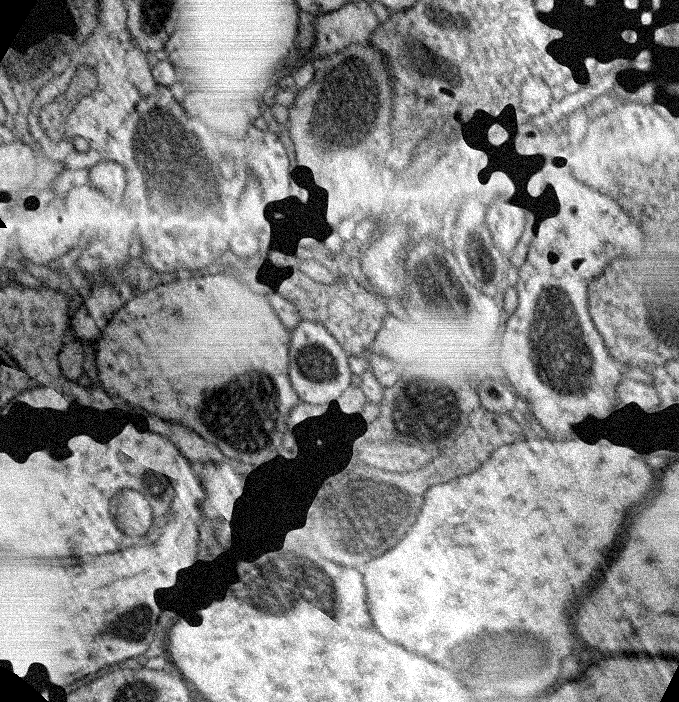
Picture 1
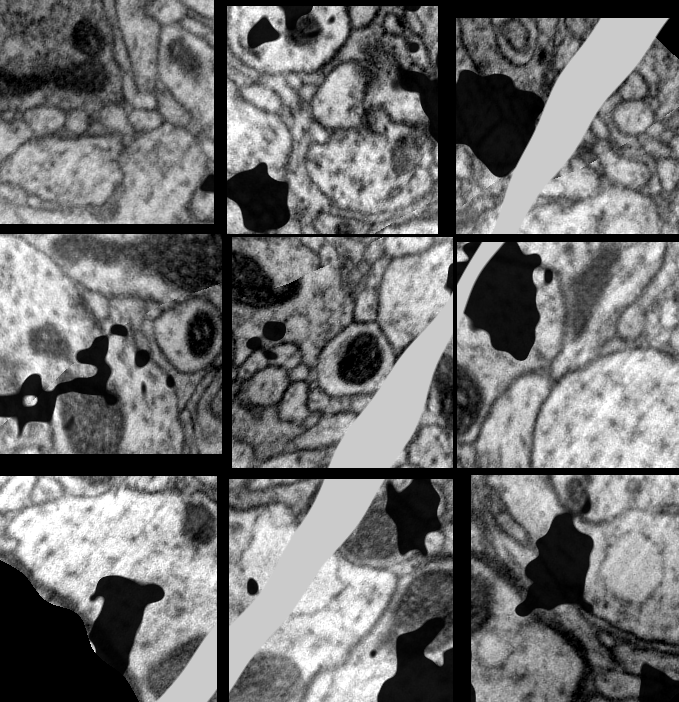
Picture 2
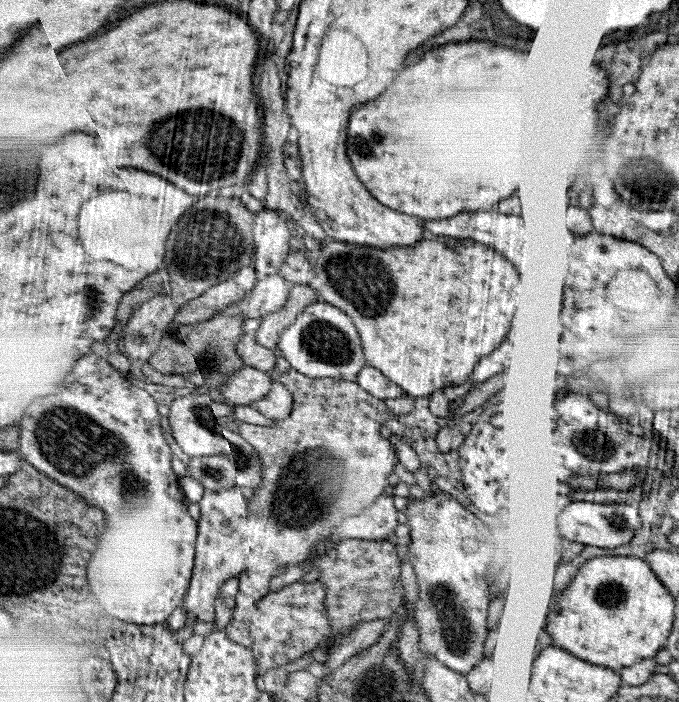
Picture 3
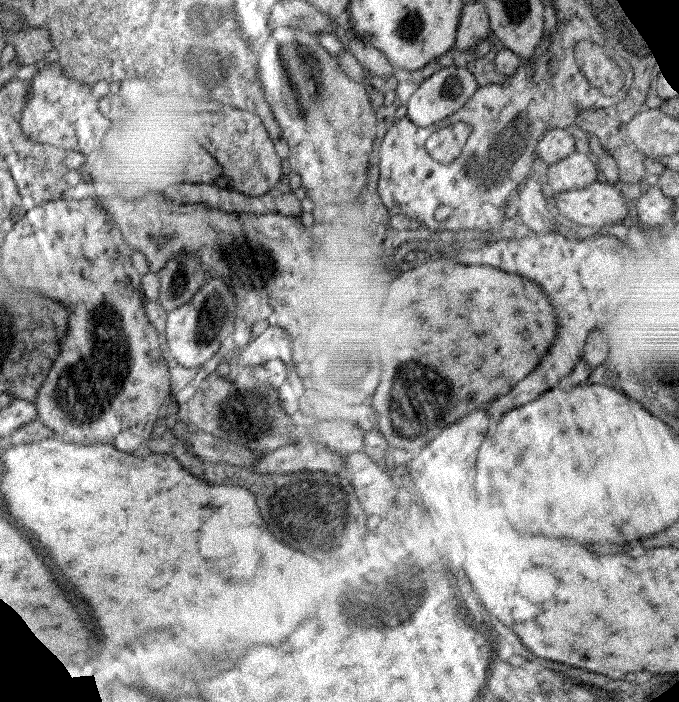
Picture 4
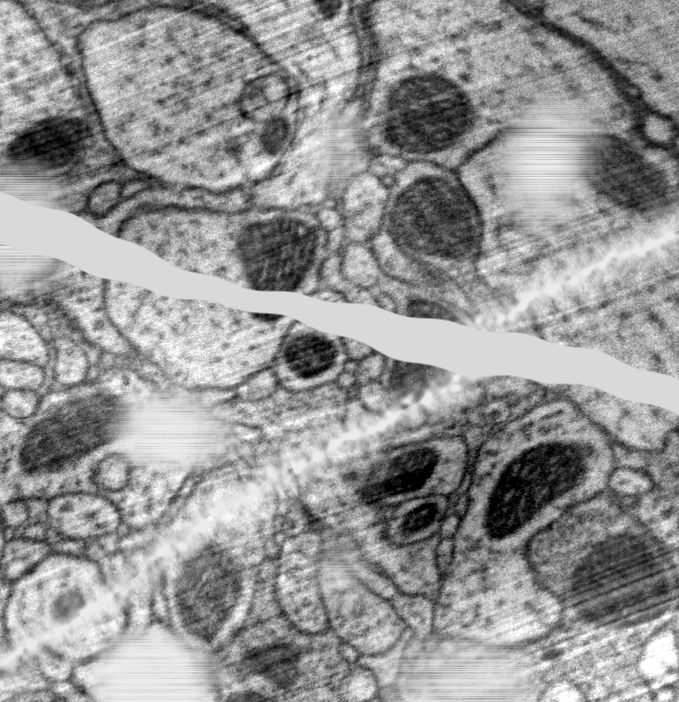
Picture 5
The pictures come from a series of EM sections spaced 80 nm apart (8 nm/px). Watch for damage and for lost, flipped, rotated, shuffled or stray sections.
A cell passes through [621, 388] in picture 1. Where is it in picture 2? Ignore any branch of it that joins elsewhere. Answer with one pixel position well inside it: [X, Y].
[15, 495]

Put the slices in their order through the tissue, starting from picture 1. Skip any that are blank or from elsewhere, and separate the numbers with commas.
1, 5, 4, 3, 2

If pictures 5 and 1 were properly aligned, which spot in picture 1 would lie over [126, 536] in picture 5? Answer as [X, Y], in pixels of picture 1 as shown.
[272, 120]

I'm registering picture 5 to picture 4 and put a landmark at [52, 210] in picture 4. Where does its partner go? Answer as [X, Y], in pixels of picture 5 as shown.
[494, 640]

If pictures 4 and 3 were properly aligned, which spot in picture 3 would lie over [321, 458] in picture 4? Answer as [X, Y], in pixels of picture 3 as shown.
[253, 284]

